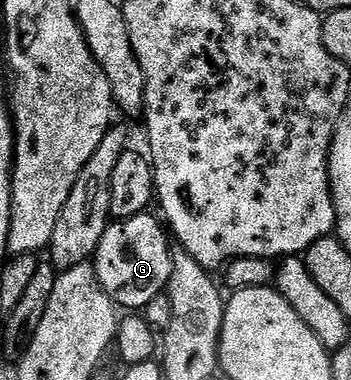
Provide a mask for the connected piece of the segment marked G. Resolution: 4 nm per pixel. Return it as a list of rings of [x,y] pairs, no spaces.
[[[145,212],[109,223],[92,258],[103,290],[117,307],[130,312],[142,310],[154,296],[163,293],[173,274],[173,249],[168,246],[167,231],[151,214]]]

